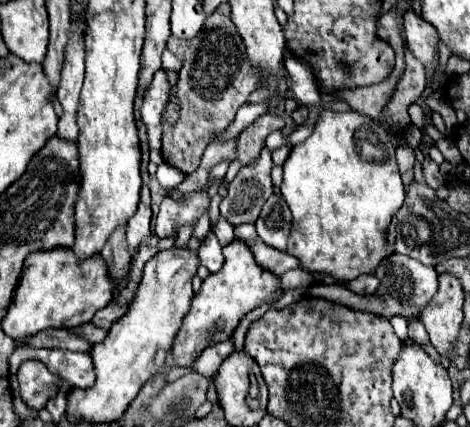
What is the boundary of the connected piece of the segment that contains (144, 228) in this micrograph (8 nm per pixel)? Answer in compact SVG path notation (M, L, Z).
M141 164L141 178L143 178L143 188L141 188L141 202L137 214L127 222L127 246L129 252L135 254L141 244L145 244L151 236L152 208L151 198L149 198L149 172L147 164Z

